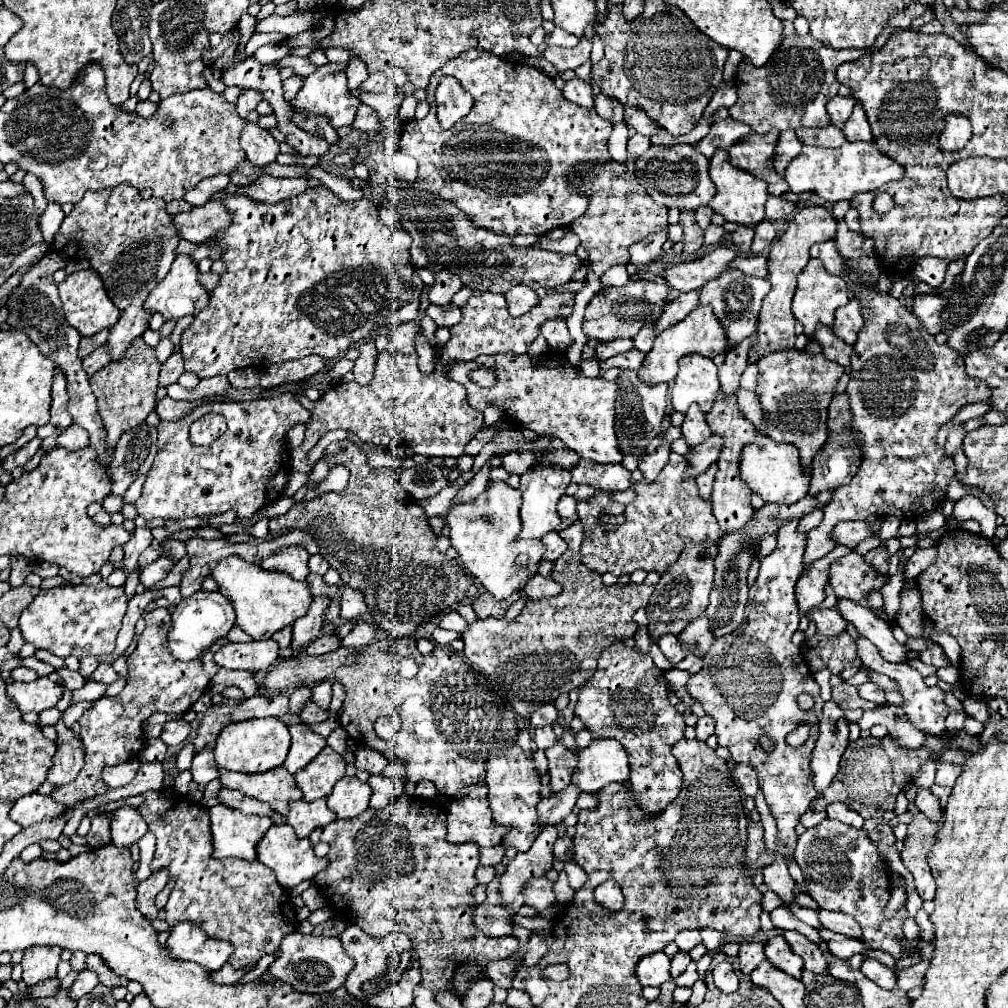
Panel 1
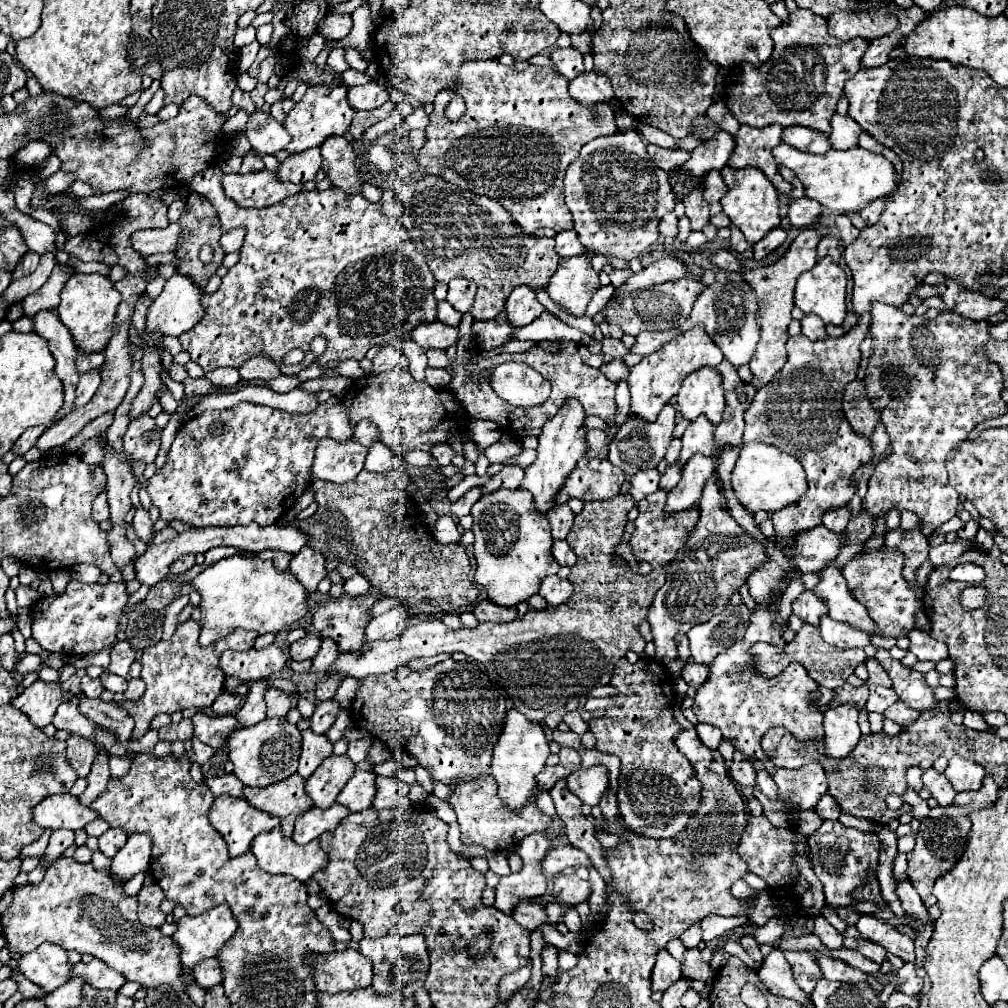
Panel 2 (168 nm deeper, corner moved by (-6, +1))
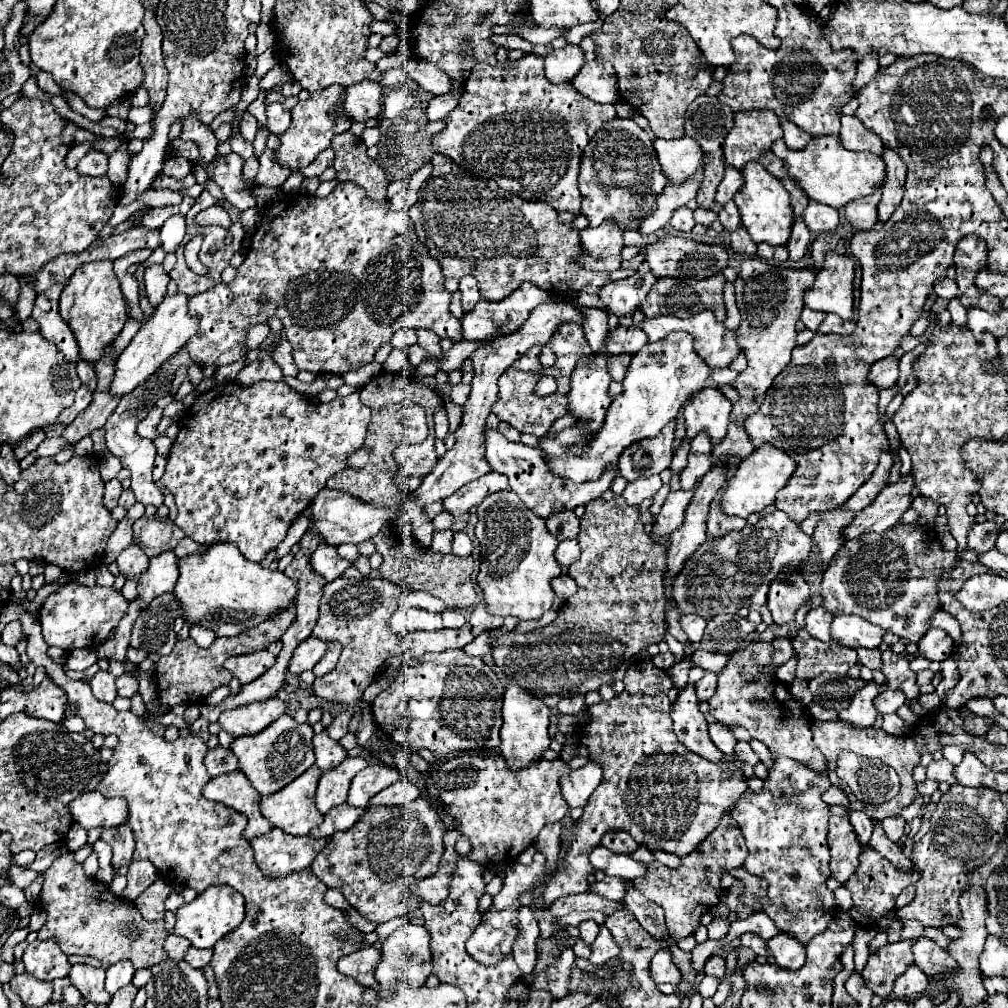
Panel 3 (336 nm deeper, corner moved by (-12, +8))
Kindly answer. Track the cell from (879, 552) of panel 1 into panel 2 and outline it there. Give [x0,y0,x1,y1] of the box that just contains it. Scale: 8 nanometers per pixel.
[884,528,928,602]

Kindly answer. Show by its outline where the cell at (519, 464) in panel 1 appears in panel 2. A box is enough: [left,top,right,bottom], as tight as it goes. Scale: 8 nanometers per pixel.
[482,466,525,494]

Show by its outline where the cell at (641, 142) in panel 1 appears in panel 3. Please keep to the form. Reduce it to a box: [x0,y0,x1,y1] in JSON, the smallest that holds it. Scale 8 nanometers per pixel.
[654,137,702,185]

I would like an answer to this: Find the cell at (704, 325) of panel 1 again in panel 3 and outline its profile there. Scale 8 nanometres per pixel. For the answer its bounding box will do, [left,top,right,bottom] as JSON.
[538,331,710,483]

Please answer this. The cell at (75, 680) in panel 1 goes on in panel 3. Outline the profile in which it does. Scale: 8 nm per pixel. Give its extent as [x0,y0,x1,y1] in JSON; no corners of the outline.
[88,671,116,703]

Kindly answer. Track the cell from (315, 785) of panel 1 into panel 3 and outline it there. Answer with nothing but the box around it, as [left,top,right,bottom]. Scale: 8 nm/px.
[316,757,366,813]

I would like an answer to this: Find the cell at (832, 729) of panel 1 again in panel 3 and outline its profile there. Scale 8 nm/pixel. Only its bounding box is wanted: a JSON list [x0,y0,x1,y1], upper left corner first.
[840,681,884,727]

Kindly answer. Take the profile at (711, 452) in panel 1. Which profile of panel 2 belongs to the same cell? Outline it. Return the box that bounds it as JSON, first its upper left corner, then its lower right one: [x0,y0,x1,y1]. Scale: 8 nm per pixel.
[666,454,716,514]

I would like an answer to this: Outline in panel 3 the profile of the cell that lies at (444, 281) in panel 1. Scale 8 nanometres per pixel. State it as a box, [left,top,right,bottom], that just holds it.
[460,275,480,313]

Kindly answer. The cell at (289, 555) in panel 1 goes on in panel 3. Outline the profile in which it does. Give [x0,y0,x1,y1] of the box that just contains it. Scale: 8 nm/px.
[312,543,352,581]

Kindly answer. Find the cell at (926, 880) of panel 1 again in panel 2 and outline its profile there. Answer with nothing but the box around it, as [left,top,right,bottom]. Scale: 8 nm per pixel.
[908,774,996,908]

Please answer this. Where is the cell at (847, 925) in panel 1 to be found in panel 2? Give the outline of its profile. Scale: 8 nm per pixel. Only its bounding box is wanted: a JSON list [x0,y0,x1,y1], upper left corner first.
[856,914,914,962]

